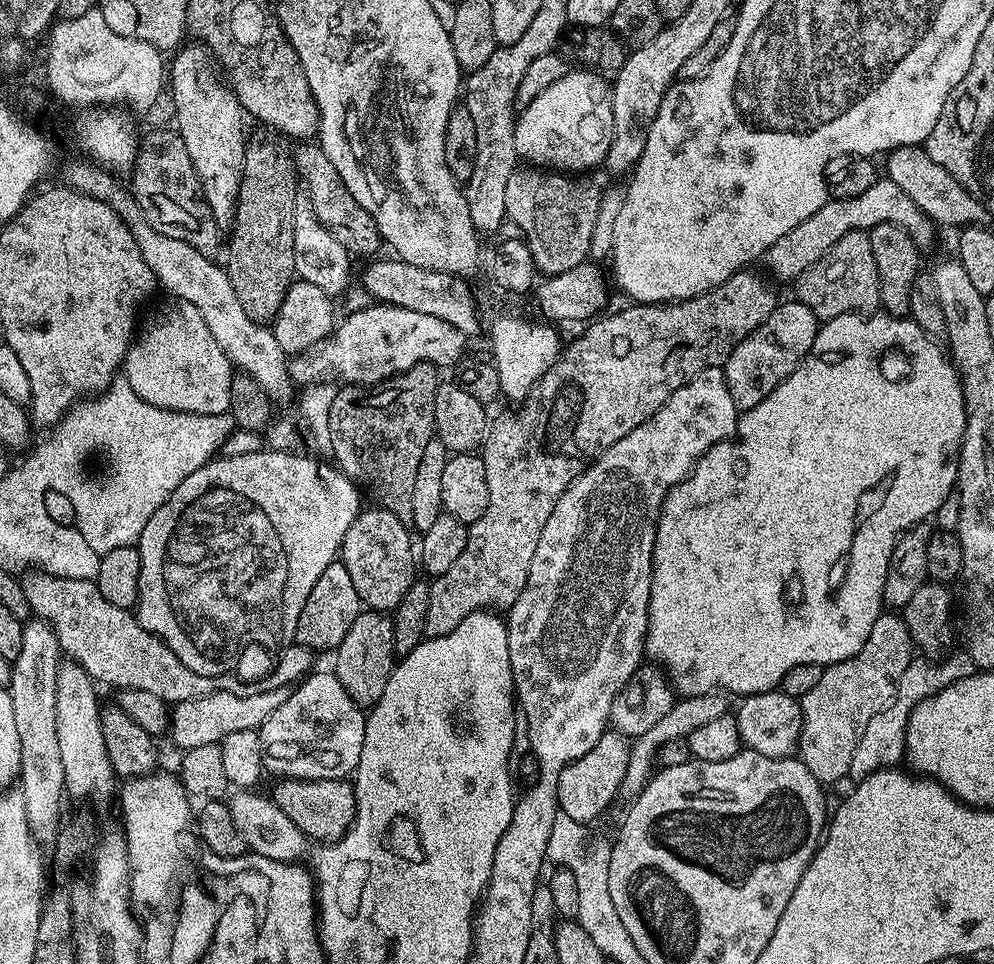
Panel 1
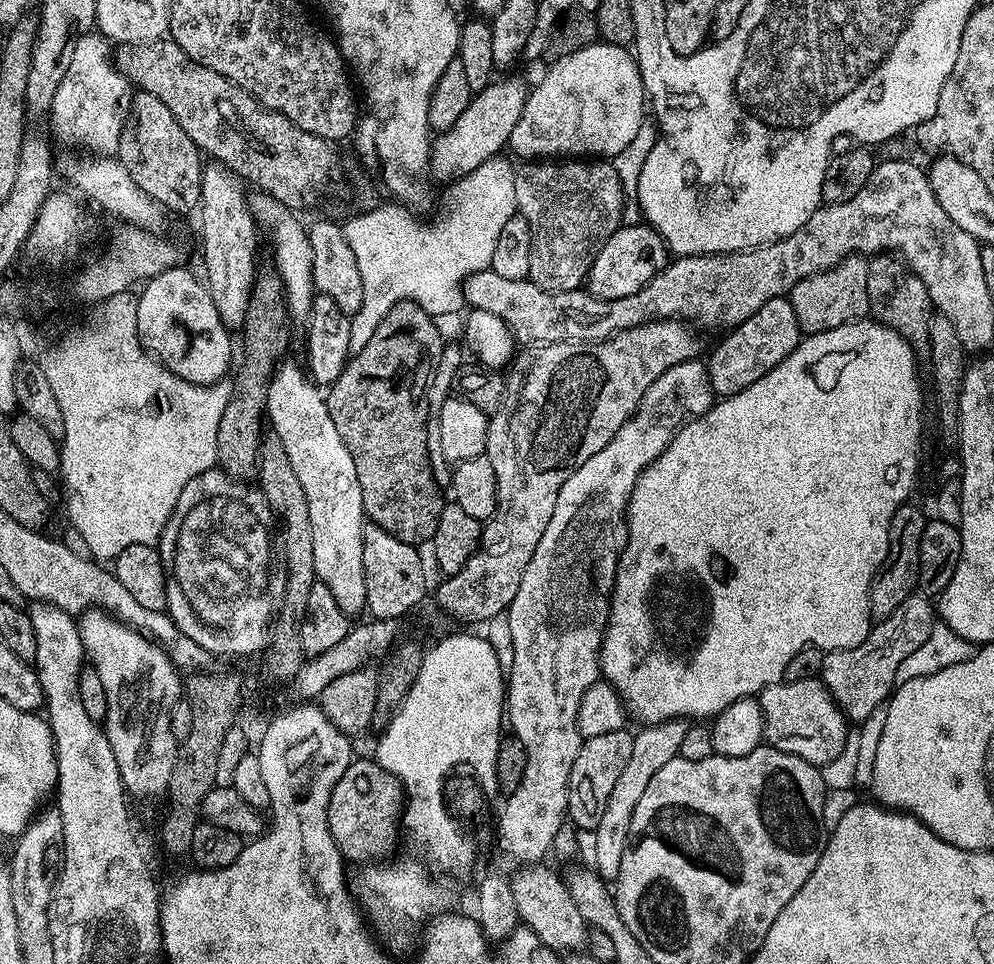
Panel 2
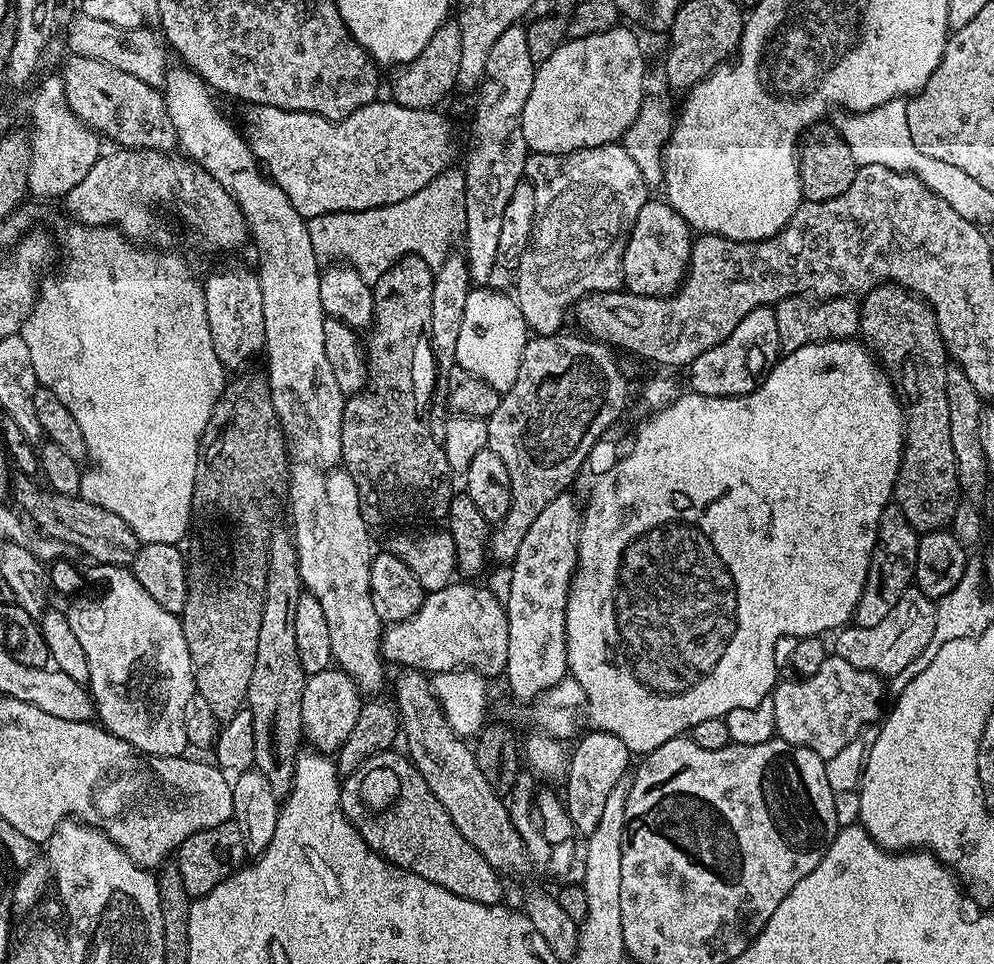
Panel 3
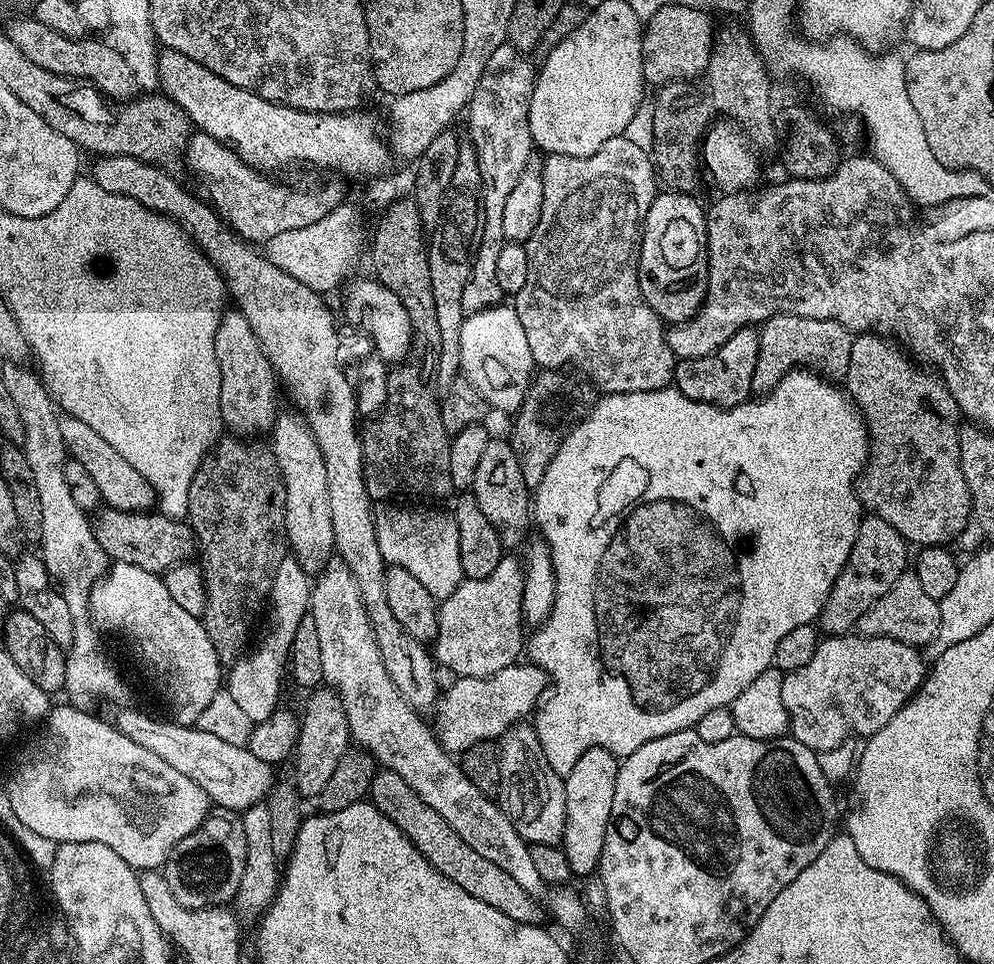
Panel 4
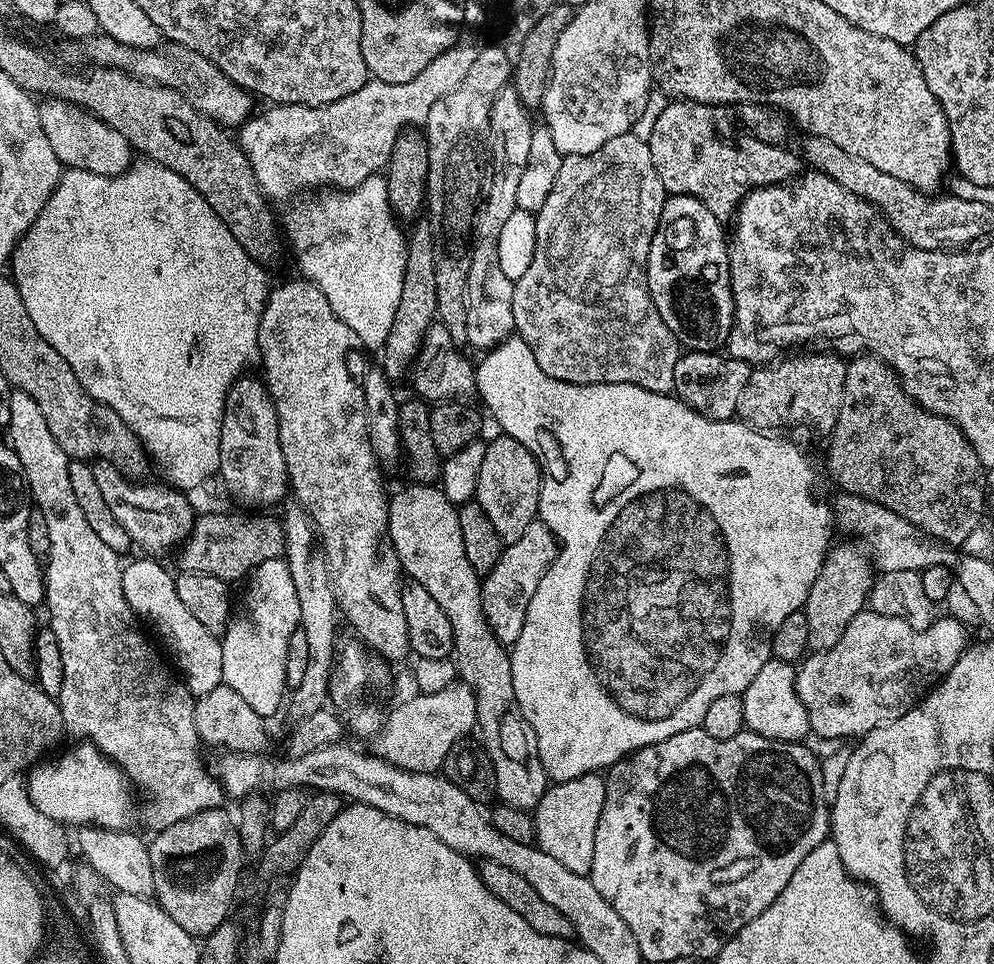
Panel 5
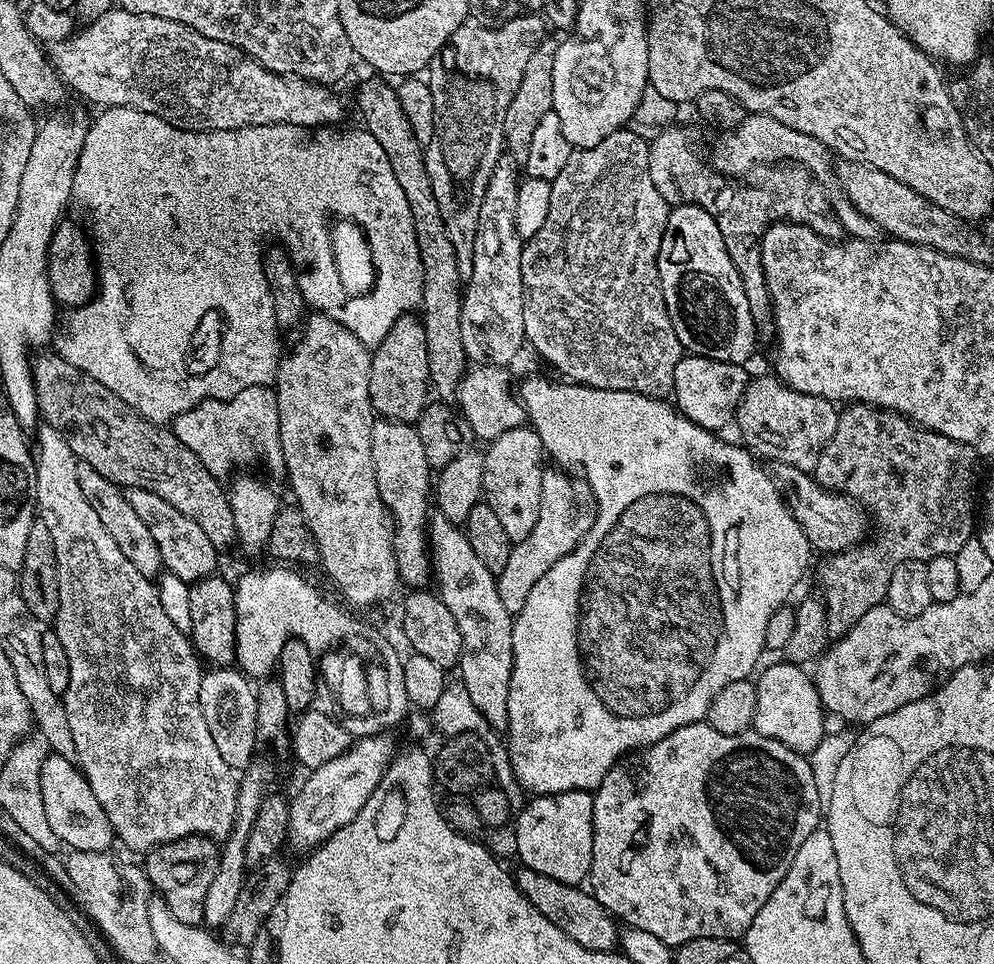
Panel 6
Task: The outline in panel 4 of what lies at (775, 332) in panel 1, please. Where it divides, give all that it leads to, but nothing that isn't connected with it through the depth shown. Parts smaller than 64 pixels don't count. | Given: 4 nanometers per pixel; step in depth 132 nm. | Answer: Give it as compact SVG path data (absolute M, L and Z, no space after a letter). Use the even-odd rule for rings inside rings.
M755 327L743 328L730 338L718 350L706 354L702 358L693 360L680 360L675 371L674 386L686 398L694 398L694 402L713 404L719 408L733 408L739 404L749 403L753 395L752 383L754 382L754 368L758 366L758 348L760 346L760 333Z

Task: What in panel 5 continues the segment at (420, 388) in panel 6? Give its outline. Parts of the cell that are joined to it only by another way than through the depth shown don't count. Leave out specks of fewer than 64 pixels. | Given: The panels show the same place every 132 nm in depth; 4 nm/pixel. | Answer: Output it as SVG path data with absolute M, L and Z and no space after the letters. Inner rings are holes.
M427 219L415 221L416 229L407 237L408 253L406 254L406 274L402 278L402 298L398 302L398 310L394 314L394 326L390 326L390 334L382 349L384 361L382 367L389 380L399 382L409 375L416 356L420 353L420 345L424 336L437 319L438 290L434 278L434 242L432 241L432 225Z

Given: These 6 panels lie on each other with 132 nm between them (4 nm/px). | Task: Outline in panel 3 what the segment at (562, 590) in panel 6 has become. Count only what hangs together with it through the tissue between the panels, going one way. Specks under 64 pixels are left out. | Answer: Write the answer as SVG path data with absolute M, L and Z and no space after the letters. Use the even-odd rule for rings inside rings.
M476 286L469 291L466 298L466 310L462 318L462 330L458 334L456 362L459 367L470 370L470 374L478 374L478 378L490 382L494 390L503 394L510 390L510 386L514 386L514 378L518 378L520 353L528 345L530 329L516 300L509 293L507 296L504 292L491 292L490 289L491 287L488 286ZM855 339L850 340L823 340L817 344L807 344L798 350L781 355L776 365L768 371L768 376L761 382L759 388L755 388L745 396L731 396L730 398L710 398L691 390L686 394L677 395L671 404L665 408L653 411L652 416L640 428L636 441L632 444L628 456L624 456L613 468L608 468L592 484L588 492L588 505L582 508L582 523L580 526L580 541L578 542L578 558L576 559L576 572L572 576L572 585L568 591L568 610L566 612L566 650L568 651L568 671L571 679L577 680L584 691L586 701L586 720L593 729L598 732L609 732L622 742L626 742L629 753L647 754L653 752L662 742L670 742L675 736L683 736L691 733L698 722L707 722L710 718L723 718L730 714L730 710L739 708L753 708L758 702L771 697L777 683L776 676L776 643L783 636L799 638L802 636L823 637L824 632L831 633L839 630L849 623L856 615L858 598L862 598L862 590L866 586L866 574L876 553L876 539L880 529L882 510L886 510L888 504L893 503L896 479L900 473L900 463L904 453L904 434L906 431L906 408L896 397L892 384L888 381L889 373L878 363L877 357L863 343Z

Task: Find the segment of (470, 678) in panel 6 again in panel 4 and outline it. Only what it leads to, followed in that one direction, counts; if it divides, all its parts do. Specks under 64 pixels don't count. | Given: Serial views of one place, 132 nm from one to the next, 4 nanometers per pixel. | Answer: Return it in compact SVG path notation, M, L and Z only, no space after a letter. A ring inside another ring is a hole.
M380 502L373 507L372 521L374 522L374 534L378 538L378 550L382 550L382 558L385 565L402 570L410 570L426 590L438 602L443 602L458 590L458 586L464 580L462 570L462 554L458 550L458 522L451 511L439 512L436 506L412 506L407 508L404 502ZM521 722L506 729L498 740L500 753L500 779L502 781L502 807L514 822L518 834L529 845L559 845L566 826L566 790L564 777L550 770L546 754L538 742L538 734L531 723Z

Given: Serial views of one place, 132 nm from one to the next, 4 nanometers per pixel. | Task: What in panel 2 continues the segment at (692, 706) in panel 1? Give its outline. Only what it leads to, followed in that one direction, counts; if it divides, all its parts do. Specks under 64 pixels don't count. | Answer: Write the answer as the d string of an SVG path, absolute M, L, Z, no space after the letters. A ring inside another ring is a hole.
M687 719L663 720L661 724L649 724L641 727L632 741L634 750L630 750L630 758L618 774L618 782L614 782L614 790L610 793L610 798L606 802L606 810L602 818L598 821L598 826L594 829L594 852L590 860L594 865L595 871L604 877L605 881L615 881L618 870L622 866L622 854L626 850L626 842L630 834L630 818L634 814L634 806L642 799L642 794L646 794L646 786L650 786L650 778L666 766L680 754L682 746L682 737L685 736L686 730L690 726Z

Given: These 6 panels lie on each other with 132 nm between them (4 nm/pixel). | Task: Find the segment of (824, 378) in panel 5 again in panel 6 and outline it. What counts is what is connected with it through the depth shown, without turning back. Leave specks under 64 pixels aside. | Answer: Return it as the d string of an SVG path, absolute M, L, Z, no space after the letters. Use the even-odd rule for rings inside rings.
M769 374L757 380L756 377L749 379L744 397L736 407L734 424L740 427L745 440L743 443L749 449L765 452L769 461L798 466L798 470L815 473L820 453L836 436L839 417L840 412L833 401L802 394Z

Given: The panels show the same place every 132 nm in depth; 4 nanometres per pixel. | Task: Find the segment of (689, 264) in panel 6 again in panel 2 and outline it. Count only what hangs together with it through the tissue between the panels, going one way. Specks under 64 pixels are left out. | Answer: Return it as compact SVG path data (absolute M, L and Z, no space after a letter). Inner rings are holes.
M643 222L627 224L617 228L606 246L598 250L588 271L587 291L599 300L613 300L626 298L626 294L638 294L638 290L642 290L642 286L646 286L646 282L650 282L650 278L657 276L664 269L664 265L669 263L670 253L665 248L662 237L653 228Z

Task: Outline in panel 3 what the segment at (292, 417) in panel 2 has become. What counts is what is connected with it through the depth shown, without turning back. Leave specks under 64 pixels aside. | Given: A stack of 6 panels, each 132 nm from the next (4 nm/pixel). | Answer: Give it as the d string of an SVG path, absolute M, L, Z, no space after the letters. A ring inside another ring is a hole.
M293 467L290 472L287 503L292 504L292 520L296 523L294 539L298 554L300 583L314 598L318 598L326 614L330 629L330 650L332 659L345 674L360 688L361 693L376 694L384 684L386 661L380 654L382 621L374 610L370 594L370 566L374 555L370 525L362 518L358 490L343 470L320 470Z

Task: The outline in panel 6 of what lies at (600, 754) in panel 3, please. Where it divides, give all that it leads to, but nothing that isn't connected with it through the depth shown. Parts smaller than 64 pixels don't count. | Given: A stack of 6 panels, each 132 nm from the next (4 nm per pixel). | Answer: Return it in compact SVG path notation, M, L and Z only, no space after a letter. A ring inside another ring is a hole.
M591 791L532 796L529 804L514 816L519 863L563 884L583 885L588 880L594 850L592 798Z

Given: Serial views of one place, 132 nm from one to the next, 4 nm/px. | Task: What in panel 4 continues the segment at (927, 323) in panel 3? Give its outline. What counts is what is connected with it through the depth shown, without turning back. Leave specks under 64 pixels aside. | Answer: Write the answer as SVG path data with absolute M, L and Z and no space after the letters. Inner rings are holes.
M861 332L852 341L850 366L842 384L856 409L864 416L870 445L868 462L858 477L858 492L866 498L867 507L869 504L873 513L891 514L893 517L920 516L924 524L944 524L945 538L955 541L968 521L973 519L970 490L960 461L962 413L939 375L919 366L924 367L909 358L905 349L887 335Z

